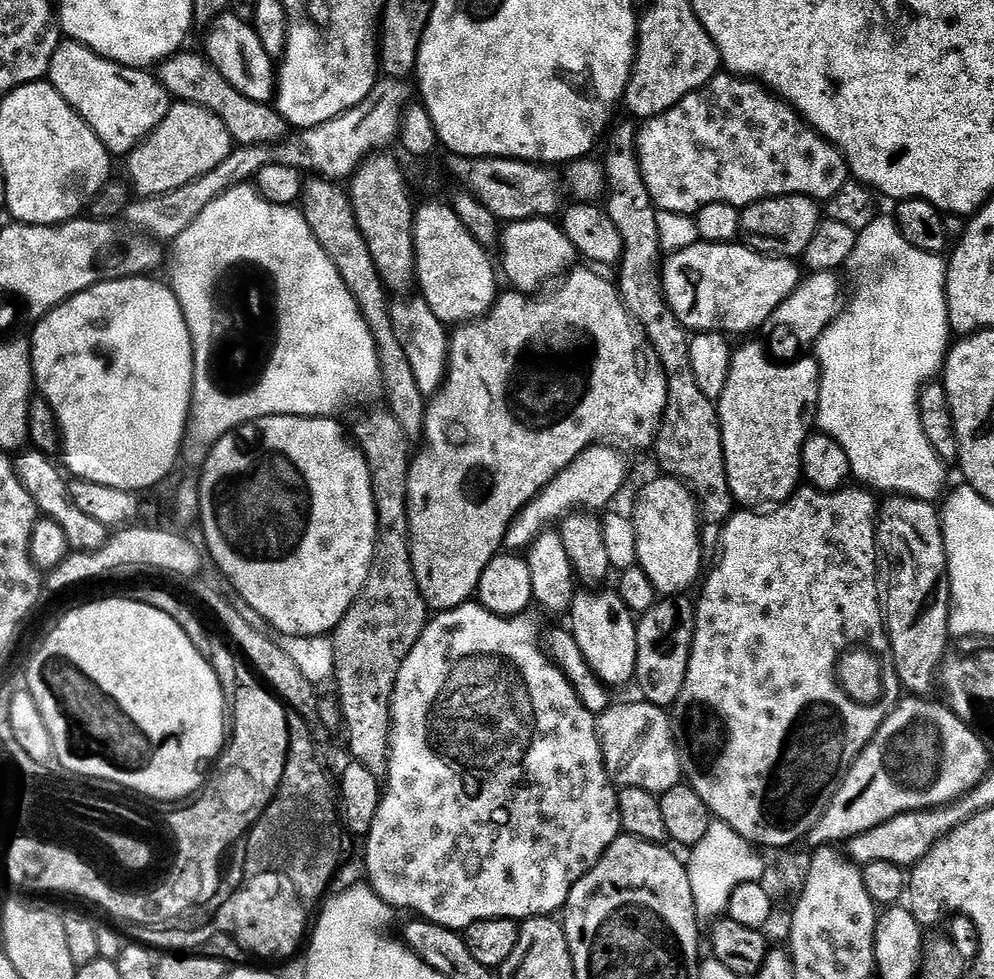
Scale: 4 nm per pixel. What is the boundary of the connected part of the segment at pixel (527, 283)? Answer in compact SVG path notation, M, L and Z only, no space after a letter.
M552 218L511 221L502 232L503 252L504 272L512 283L509 285L515 291L525 294L539 293L543 289L540 287L547 280L560 275L563 277L577 263L575 260L578 260L576 247L572 245L570 238L566 238L563 227Z

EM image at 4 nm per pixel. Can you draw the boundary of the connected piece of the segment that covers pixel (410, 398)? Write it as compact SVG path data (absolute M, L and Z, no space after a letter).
M327 178L312 179L316 180L305 179L304 193L300 196L298 207L310 230L314 230L318 246L326 250L338 274L342 274L342 282L346 282L350 294L354 294L370 326L370 332L374 334L381 372L384 375L384 389L386 397L388 396L387 411L398 418L398 426L406 430L409 438L423 437L428 400L418 386L418 378L414 378L414 369L410 366L410 358L406 358L406 350L402 350L402 342L398 342L398 334L394 334L390 293L378 274L378 266L374 266L374 258L370 258L370 246L366 246L366 238L362 238L362 230L358 230L358 218L354 218L352 199L337 181Z

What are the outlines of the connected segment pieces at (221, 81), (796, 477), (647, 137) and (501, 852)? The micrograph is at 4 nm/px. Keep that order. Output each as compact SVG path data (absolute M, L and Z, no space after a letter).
M181 50L159 65L160 85L167 90L173 101L200 104L206 110L218 114L226 130L230 130L233 141L240 146L254 146L255 144L276 146L289 139L288 120L271 103L263 104L254 102L254 98L246 98L246 94L234 90L234 86L230 86L230 82L226 82L226 78L218 74L218 70L210 63L207 55L199 51L198 53L188 51Z
M760 344L739 345L733 351L730 378L718 401L730 490L737 505L748 510L779 506L801 487L800 459L804 444L813 435L820 401L819 360L768 360L769 353Z
M731 74L716 75L706 87L699 88L694 94L682 98L682 102L678 102L678 106L666 110L666 114L643 121L636 133L636 157L642 170L642 178L646 182L646 190L650 190L650 198L656 203L657 209L687 216L692 216L702 206L710 206L710 202L726 202L741 210L771 196L809 196L814 201L827 202L834 198L842 190L844 184L849 183L850 180L848 163L845 162L844 155L829 140L825 140L820 133L815 132L791 104L781 100L779 96L773 94L755 79L741 78Z
M469 602L449 612L439 613L435 618L429 619L428 625L422 630L422 634L414 646L414 650L410 650L406 662L402 662L402 670L398 670L398 678L396 679L394 694L392 695L392 750L388 764L386 787L383 789L380 798L378 814L374 818L374 826L370 826L366 837L368 857L364 860L365 866L368 867L367 883L388 903L389 908L393 910L405 908L408 912L416 912L412 914L415 914L419 919L428 920L432 924L457 930L468 928L474 922L485 920L486 918L510 918L517 922L523 922L534 916L551 917L563 909L570 898L570 890L574 890L576 883L603 858L608 847L622 834L620 810L618 808L618 798L616 797L618 789L609 778L608 771L604 765L604 747L600 744L600 730L597 717L583 705L579 694L576 693L576 688L572 684L572 681L568 680L567 674L564 673L563 669L552 660L552 657L541 645L540 648L536 645L539 640L541 643L542 632L540 636L535 622L530 617L531 615L528 614L499 616L490 610L486 610L478 602Z

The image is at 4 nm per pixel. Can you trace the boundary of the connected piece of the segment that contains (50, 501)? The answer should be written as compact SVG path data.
M28 450L24 454L25 456L21 460L17 459L15 461L20 480L30 490L37 509L47 519L54 520L62 526L68 539L69 549L72 552L102 550L108 542L110 530L102 522L98 522L97 519L89 518L83 510L78 510L78 506L74 506L74 502L68 493L68 484L66 479L64 480L65 473L62 471L61 465L53 457L46 456L42 452Z

